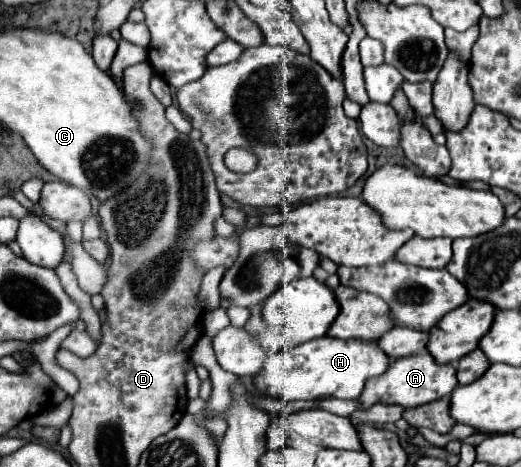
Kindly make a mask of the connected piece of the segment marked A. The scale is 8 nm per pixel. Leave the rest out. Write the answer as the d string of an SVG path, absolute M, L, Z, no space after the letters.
M426 353L408 355L402 359L392 361L390 369L382 377L374 377L366 383L362 397L358 399L362 403L362 409L368 409L374 403L396 403L404 409L418 407L422 403L430 403L436 399L442 399L444 395L450 395L450 391L458 385L456 379L456 367L454 365L438 365L434 357Z

